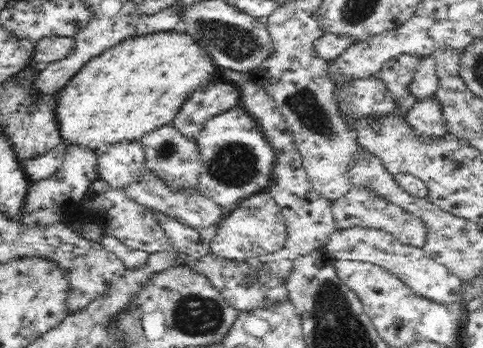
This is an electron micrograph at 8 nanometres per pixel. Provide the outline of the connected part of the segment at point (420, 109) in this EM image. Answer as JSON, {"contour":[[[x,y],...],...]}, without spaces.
{"contour":[[[435,94],[418,98],[408,108],[407,119],[419,132],[433,137],[442,137],[447,131],[442,102]]]}

